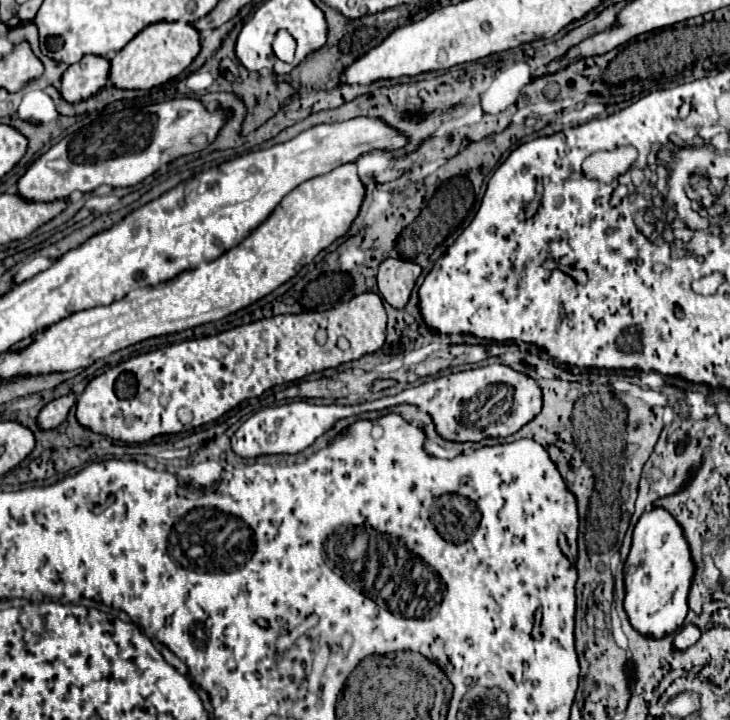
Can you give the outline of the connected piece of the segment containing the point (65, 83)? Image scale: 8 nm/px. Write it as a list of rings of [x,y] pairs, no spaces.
[[[86,55],[70,65],[62,75],[60,93],[68,103],[84,101],[96,95],[108,81],[110,61],[98,55]]]

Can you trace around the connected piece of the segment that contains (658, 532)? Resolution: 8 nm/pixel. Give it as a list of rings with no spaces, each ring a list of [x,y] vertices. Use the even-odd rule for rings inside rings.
[[[662,507],[646,511],[634,527],[632,549],[624,565],[624,609],[632,627],[650,637],[664,637],[680,629],[688,613],[688,593],[694,573],[696,563],[692,559],[690,547],[686,545],[682,525],[678,525],[678,521]]]

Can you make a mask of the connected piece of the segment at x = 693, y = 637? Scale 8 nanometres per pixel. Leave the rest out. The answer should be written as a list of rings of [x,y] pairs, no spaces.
[[[686,625],[686,627],[682,627],[680,631],[678,631],[678,635],[674,637],[674,647],[676,649],[686,649],[686,647],[690,647],[690,645],[694,645],[698,639],[700,639],[700,629],[696,627],[696,625]]]

